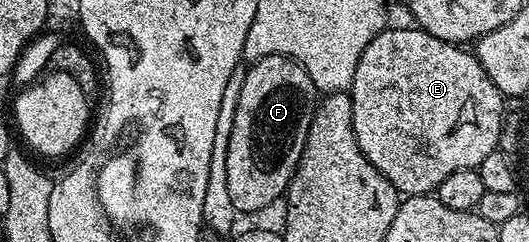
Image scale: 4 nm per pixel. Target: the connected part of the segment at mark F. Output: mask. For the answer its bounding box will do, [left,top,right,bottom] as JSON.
[227,56,319,212]

